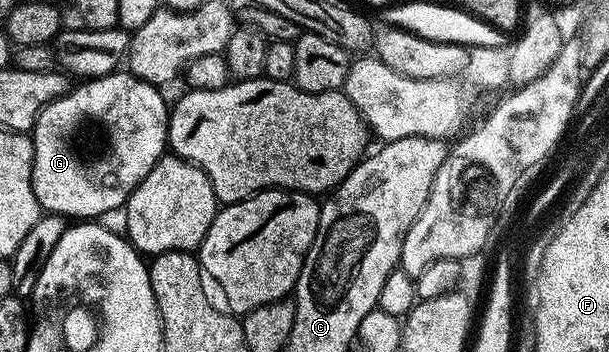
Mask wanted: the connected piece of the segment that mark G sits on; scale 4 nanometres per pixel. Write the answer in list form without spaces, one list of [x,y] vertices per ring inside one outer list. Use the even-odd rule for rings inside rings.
[[[128,73],[102,75],[100,79],[91,79],[82,82],[80,85],[82,87],[74,86],[63,98],[49,103],[37,114],[37,122],[34,123],[31,132],[33,141],[33,188],[39,205],[46,212],[61,214],[66,217],[101,217],[97,215],[105,215],[108,211],[115,210],[116,207],[117,210],[124,208],[125,202],[129,200],[129,194],[137,188],[139,181],[143,181],[143,177],[147,177],[147,173],[151,173],[151,169],[160,161],[161,156],[166,154],[169,142],[169,112],[171,107],[168,102],[165,104],[164,97],[157,92],[160,90],[154,84],[144,83],[143,80]]]

